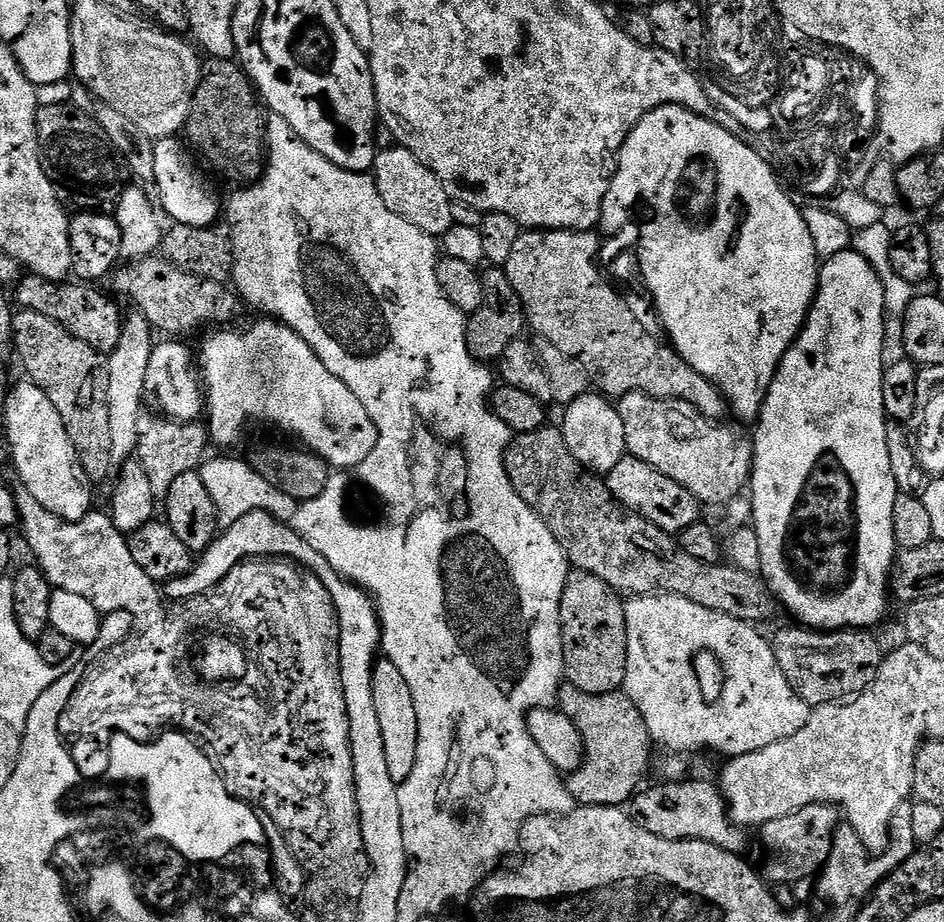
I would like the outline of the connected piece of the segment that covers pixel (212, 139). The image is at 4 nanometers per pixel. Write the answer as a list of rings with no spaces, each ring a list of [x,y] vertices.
[[[235,59],[207,61],[188,115],[187,132],[187,143],[200,151],[201,158],[218,175],[233,180],[236,186],[255,184],[264,175],[268,143],[266,108],[248,73]]]

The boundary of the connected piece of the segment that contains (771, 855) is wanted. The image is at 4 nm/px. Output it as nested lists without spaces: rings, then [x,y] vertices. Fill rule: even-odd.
[[[811,804],[794,814],[774,818],[760,829],[760,840],[764,843],[764,868],[762,876],[769,885],[791,884],[815,877],[830,858],[836,829],[842,816],[833,805]]]

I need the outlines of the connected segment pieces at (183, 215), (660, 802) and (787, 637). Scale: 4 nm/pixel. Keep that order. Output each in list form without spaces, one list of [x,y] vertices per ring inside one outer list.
[[[165,136],[164,139],[155,141],[152,153],[154,154],[154,183],[159,192],[158,204],[163,215],[167,219],[169,216],[169,221],[195,228],[210,228],[219,221],[216,220],[219,216],[221,219],[222,204],[221,201],[220,204],[216,201],[216,196],[208,189],[207,182],[200,177],[199,170],[192,165],[187,151],[189,152],[189,149],[185,141],[176,136]]]
[[[681,779],[669,788],[648,788],[636,793],[626,811],[635,824],[642,826],[654,838],[667,840],[701,840],[710,842],[727,852],[744,854],[748,848],[748,836],[741,825],[728,815],[728,804],[719,787],[708,780]]]
[[[792,626],[784,628],[770,643],[786,682],[810,706],[843,702],[859,692],[865,692],[874,682],[886,655],[868,630],[821,632],[815,628]]]

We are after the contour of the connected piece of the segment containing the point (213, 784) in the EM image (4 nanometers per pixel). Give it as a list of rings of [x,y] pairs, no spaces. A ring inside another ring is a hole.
[[[170,732],[154,740],[152,747],[152,805],[159,823],[156,832],[164,836],[164,840],[172,840],[172,848],[183,859],[194,861],[197,858],[207,859],[223,856],[232,848],[232,844],[240,844],[240,840],[259,840],[260,826],[252,820],[253,813],[240,803],[234,802],[225,791],[223,779],[218,778],[214,766],[210,765],[206,756],[196,746],[191,745],[182,732]]]

